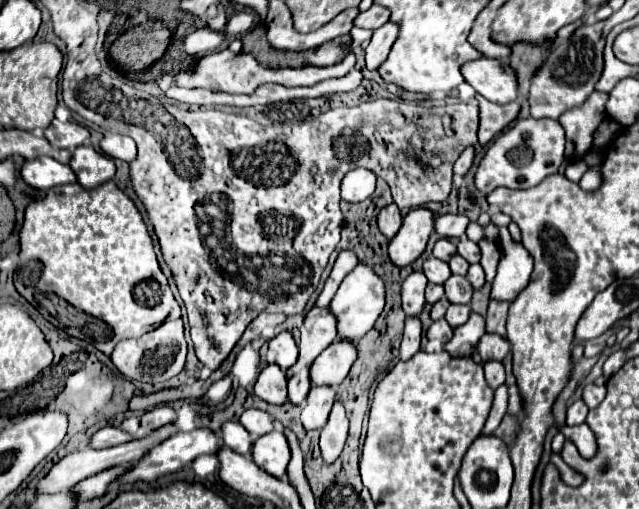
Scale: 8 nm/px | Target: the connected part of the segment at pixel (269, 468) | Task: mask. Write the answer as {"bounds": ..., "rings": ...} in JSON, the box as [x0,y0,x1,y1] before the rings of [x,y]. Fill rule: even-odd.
{"bounds":[252,431,290,477],"rings":[[[272,431],[254,441],[252,457],[260,469],[274,477],[282,477],[286,475],[286,467],[290,463],[288,439],[282,431]]]}

